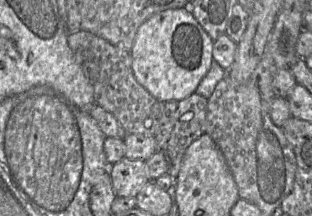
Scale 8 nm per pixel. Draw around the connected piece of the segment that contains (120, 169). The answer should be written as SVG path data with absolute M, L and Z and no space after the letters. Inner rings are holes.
M126 157L109 165L109 174L116 197L136 197L151 181L145 161Z

